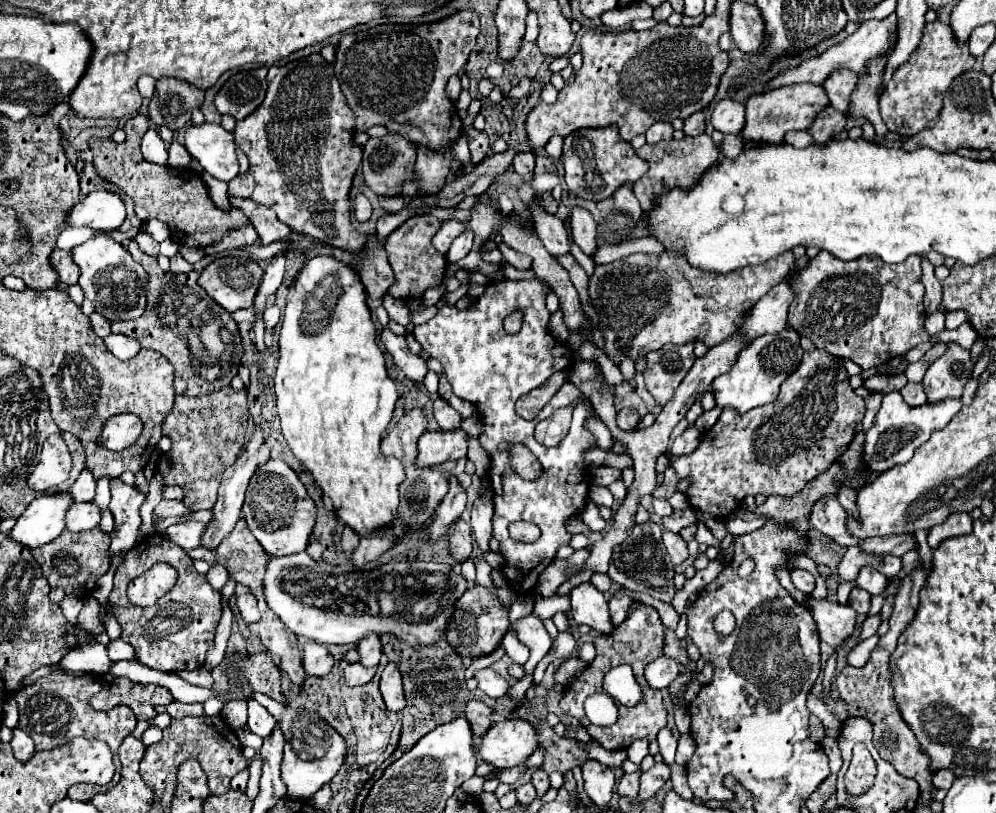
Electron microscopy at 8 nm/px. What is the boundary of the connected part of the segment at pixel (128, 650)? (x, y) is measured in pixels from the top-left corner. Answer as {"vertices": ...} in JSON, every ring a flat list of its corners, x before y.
{"vertices":[[121,639,117,641,111,641,107,645,107,651,109,651,109,659,111,661,119,661,119,659,127,659,127,661,135,661,135,653,133,653,133,647]]}

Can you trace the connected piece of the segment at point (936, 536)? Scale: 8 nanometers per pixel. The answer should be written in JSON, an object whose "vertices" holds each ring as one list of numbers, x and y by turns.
{"vertices":[[951,515,947,523,941,523,939,527,933,527,929,531,929,545,935,549,943,539,957,537,957,535,967,535,973,529,973,517,971,515]]}

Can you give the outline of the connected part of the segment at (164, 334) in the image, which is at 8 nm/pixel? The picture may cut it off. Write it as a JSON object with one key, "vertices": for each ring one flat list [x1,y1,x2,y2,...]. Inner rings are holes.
{"vertices":[[129,239,127,251,137,263,143,265,149,275,147,307,139,319,111,323,111,331,129,335,141,343,141,349,155,349,157,353,167,357,175,367,175,377,187,383,185,395,205,395,229,385,237,375,243,357,241,337,231,313,227,313,205,293,203,287,199,287,197,271,185,275,161,271,157,259,141,253,133,239],[215,367,217,373,215,377,211,377,209,371]]}

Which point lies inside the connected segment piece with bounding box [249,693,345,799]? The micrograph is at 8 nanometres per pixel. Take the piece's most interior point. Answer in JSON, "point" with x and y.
{"point":[314,751]}

